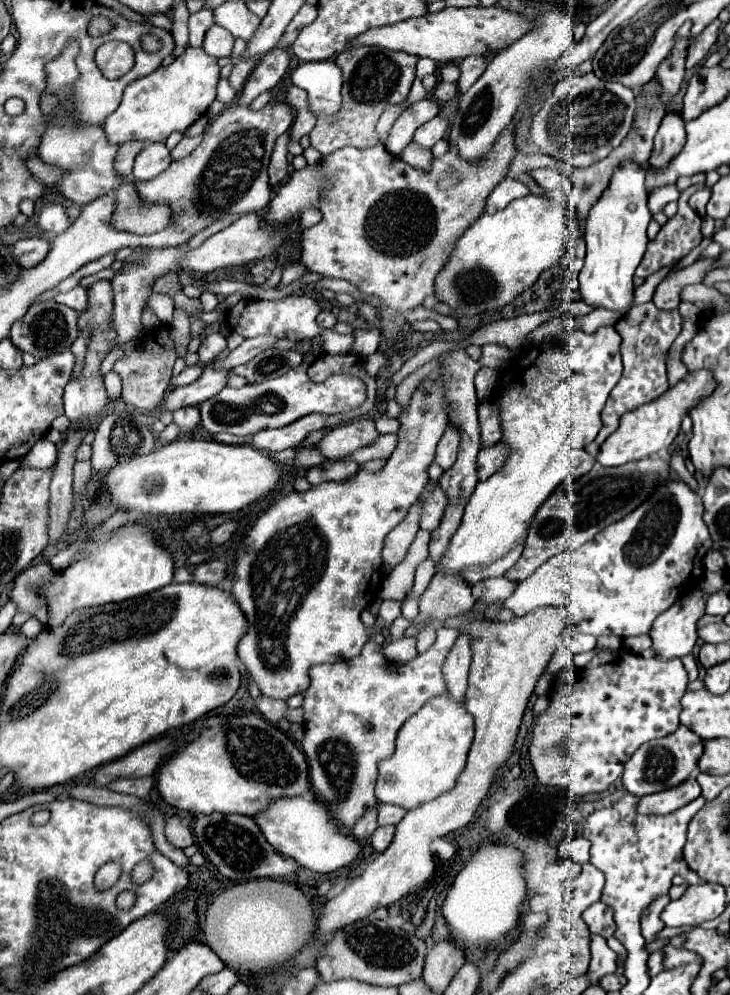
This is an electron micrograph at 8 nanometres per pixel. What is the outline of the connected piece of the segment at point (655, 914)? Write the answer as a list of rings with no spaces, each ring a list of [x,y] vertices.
[[[660,896],[660,900],[656,900],[656,904],[652,904],[652,908],[648,908],[648,912],[644,912],[644,920],[642,920],[642,936],[646,940],[646,944],[654,942],[656,936],[660,934],[660,930],[664,928],[664,922],[660,920],[662,910],[666,908],[666,904],[670,902],[668,896]]]

